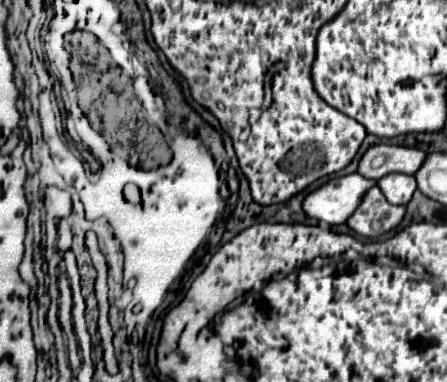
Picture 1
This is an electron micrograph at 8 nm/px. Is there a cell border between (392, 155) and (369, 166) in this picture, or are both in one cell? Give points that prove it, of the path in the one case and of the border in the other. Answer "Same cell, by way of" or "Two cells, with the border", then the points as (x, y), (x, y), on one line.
Same cell, by way of (371, 155), (367, 163)

